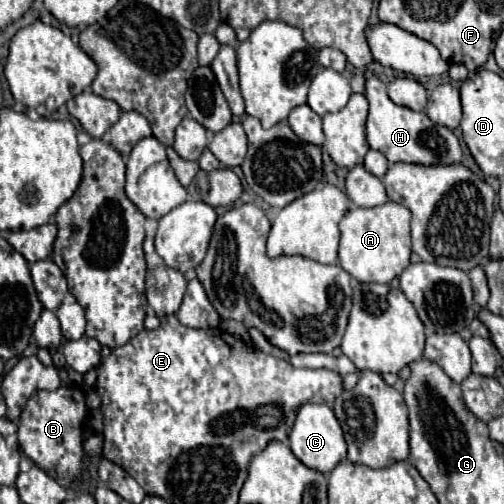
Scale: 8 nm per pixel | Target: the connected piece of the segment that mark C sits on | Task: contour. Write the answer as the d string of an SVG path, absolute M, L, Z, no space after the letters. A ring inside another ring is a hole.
M304 403L298 409L294 427L290 431L290 449L306 467L328 475L346 457L346 441L332 407L326 403Z

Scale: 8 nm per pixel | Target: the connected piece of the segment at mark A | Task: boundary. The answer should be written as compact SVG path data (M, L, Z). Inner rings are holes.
M388 201L378 207L350 207L340 221L340 265L360 283L390 283L410 265L410 211L394 201Z

